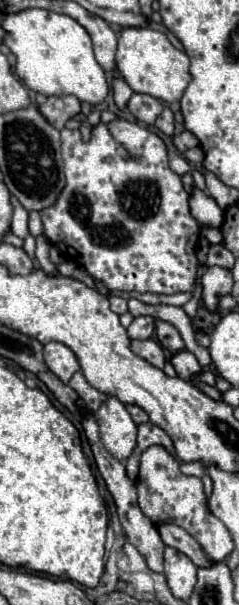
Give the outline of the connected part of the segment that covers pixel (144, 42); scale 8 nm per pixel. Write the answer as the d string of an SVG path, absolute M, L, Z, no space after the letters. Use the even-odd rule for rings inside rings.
M152 28L122 30L118 38L118 50L116 50L116 68L134 92L150 94L168 104L178 102L192 80L190 58L182 50L174 48L164 32Z

